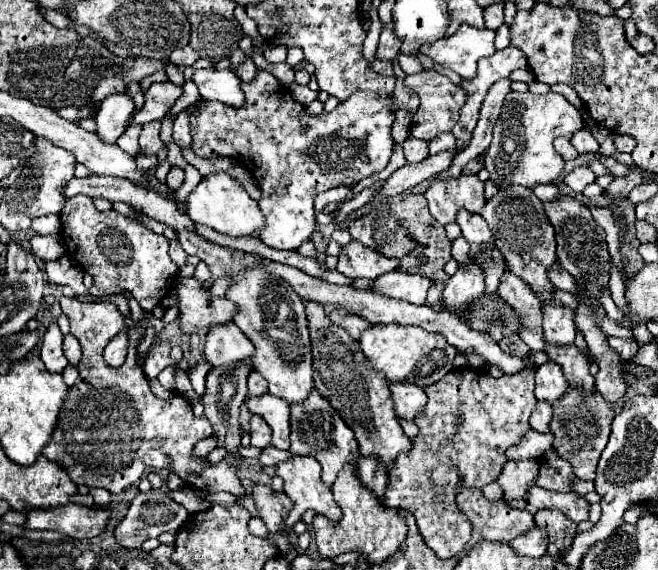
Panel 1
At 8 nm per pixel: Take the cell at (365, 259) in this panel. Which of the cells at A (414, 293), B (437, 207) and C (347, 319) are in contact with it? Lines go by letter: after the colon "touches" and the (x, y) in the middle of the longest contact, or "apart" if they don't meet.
A: touches (383, 274)
B: apart
C: apart

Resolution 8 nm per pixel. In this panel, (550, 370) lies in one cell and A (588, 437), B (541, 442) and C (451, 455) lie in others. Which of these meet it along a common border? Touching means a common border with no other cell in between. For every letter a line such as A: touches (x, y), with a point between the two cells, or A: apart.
A: touches (561, 396)
B: apart
C: touches (534, 385)

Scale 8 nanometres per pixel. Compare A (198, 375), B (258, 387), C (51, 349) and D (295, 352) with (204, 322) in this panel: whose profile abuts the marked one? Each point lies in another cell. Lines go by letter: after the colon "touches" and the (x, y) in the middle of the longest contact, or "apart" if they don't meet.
A: apart
B: apart
C: apart
D: touches (235, 303)

